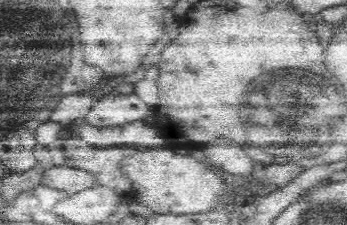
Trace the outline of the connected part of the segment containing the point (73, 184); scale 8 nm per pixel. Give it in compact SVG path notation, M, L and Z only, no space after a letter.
M62 165L47 170L40 180L40 185L72 195L97 184L87 172Z

